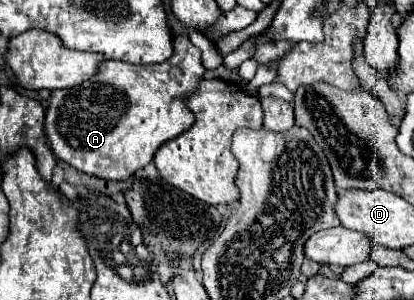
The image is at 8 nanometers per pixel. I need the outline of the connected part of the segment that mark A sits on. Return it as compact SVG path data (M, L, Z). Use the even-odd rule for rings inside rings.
M174 33L174 55L160 65L130 65L122 61L102 61L96 75L86 83L70 89L58 89L50 95L46 111L46 135L48 141L62 161L76 167L78 171L102 177L102 179L128 179L136 169L142 169L154 159L154 153L164 141L174 139L194 125L194 113L186 105L186 97L192 95L202 81L206 67L200 59L200 49L190 43L184 33Z

